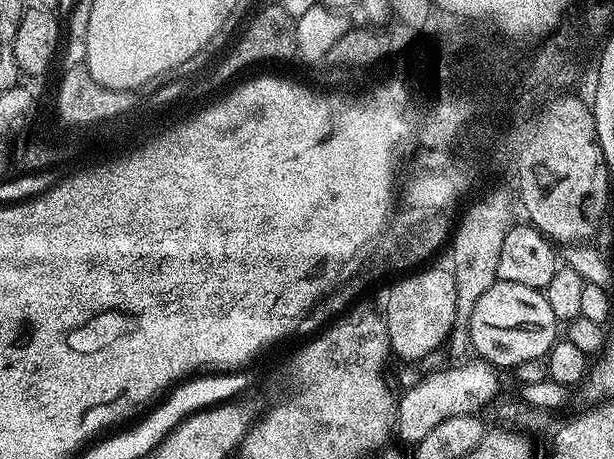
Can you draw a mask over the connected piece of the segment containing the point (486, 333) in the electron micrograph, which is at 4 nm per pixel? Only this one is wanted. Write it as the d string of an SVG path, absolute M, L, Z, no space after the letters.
M498 279L478 299L469 322L474 355L496 369L513 370L521 362L543 360L557 341L557 321L540 289Z

